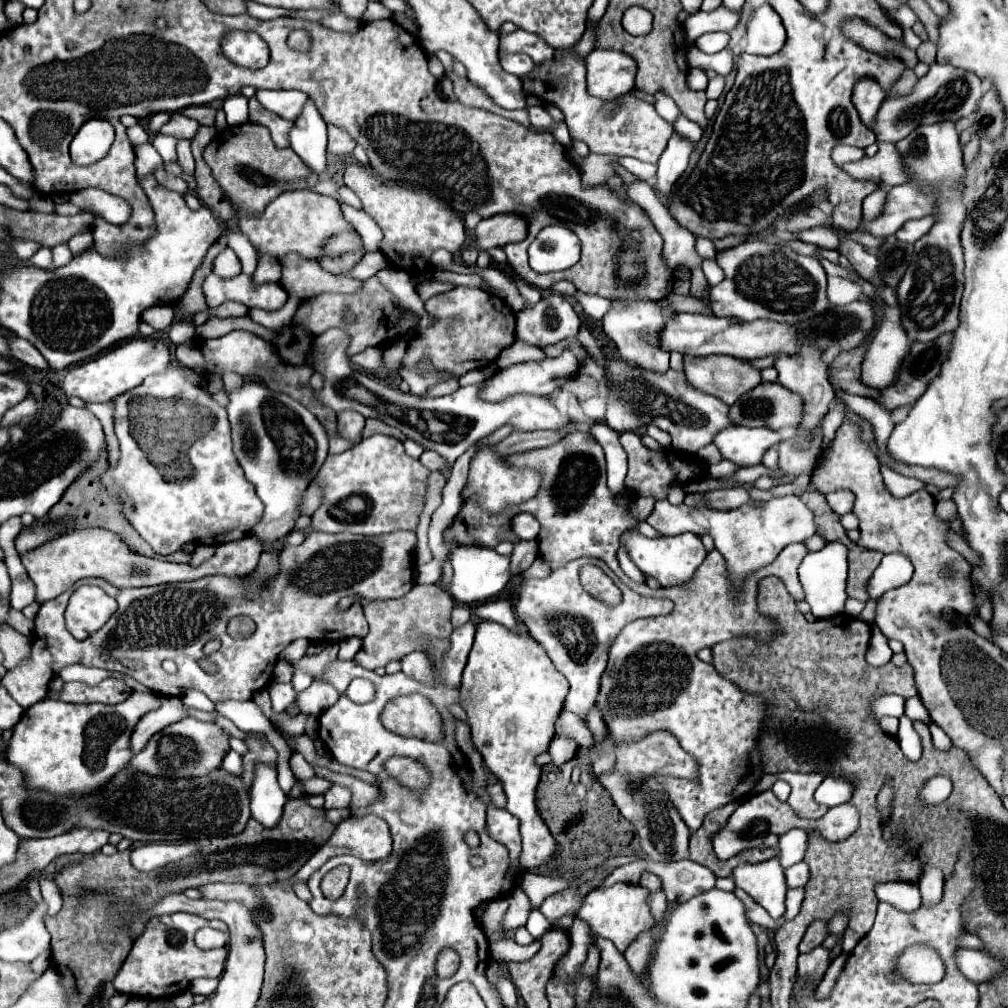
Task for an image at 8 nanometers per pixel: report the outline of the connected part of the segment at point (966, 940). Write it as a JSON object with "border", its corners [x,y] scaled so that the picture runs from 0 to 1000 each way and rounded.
{"border":[[[956,926],[951,933],[951,937],[954,940],[964,940],[967,942],[974,942],[975,936],[969,928],[962,926]]]}

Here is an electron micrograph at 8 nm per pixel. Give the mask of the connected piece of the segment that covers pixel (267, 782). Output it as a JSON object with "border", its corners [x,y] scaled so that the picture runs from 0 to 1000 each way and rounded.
{"border":[[[258,757],[252,761],[252,775],[248,781],[248,805],[254,814],[264,820],[276,818],[284,787],[276,779],[274,759]]]}

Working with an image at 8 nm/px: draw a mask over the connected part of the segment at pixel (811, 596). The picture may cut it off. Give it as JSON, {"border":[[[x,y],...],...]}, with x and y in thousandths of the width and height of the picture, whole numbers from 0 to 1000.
{"border":[[[821,539],[817,545],[810,549],[802,549],[792,563],[792,572],[800,588],[800,598],[804,600],[810,614],[821,614],[821,612],[837,608],[837,598],[841,594],[839,590],[839,570],[841,570],[839,551],[841,547],[835,539]]]}

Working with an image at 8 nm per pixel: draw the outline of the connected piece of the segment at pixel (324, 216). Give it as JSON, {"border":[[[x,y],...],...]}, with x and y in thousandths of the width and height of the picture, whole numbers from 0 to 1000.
{"border":[[[284,189],[278,195],[274,195],[260,213],[250,215],[250,217],[238,217],[236,219],[236,227],[248,237],[248,241],[252,243],[252,247],[262,253],[266,251],[272,257],[278,257],[286,251],[296,251],[302,257],[310,257],[310,259],[317,259],[317,265],[327,269],[327,271],[347,271],[351,267],[351,263],[359,257],[359,253],[363,251],[361,247],[357,247],[355,251],[341,251],[341,253],[333,253],[333,255],[325,255],[321,251],[321,243],[327,235],[331,235],[333,231],[341,231],[341,229],[351,229],[351,225],[341,217],[337,201],[329,195],[312,191],[312,189]]]}

